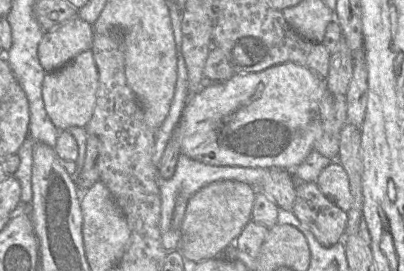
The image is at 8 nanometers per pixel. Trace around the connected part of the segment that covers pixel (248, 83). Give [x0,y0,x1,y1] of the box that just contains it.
[175,62,328,170]

